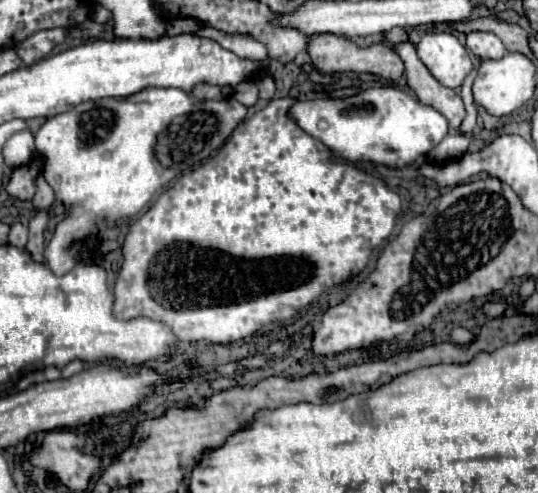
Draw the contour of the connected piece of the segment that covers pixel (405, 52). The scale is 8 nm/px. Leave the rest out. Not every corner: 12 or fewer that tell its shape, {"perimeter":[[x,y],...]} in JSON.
{"perimeter":[[411,42],[397,44],[407,84],[423,104],[437,108],[457,130],[461,96],[441,86]]}

